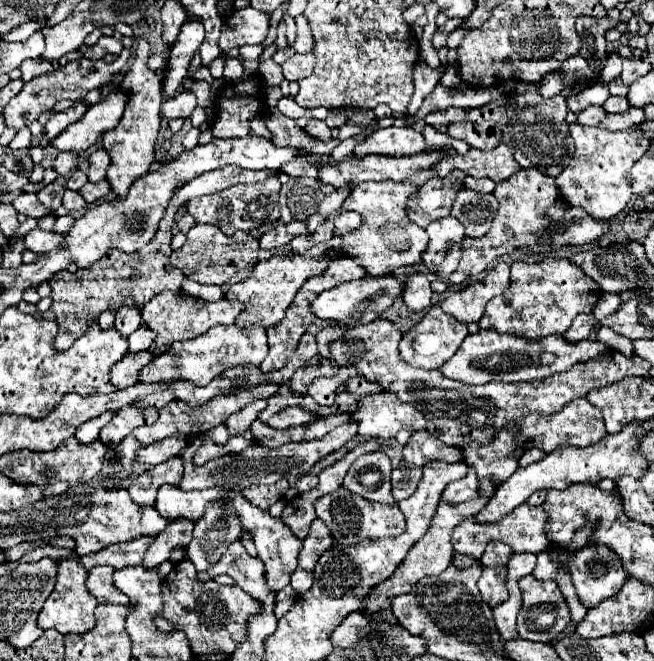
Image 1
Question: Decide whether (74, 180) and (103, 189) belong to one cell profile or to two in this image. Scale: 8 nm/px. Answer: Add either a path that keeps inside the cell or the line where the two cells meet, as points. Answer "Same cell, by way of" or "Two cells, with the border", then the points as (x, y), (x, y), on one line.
Two cells, with the border (78, 192), (82, 187), (84, 187), (84, 185), (89, 180)

